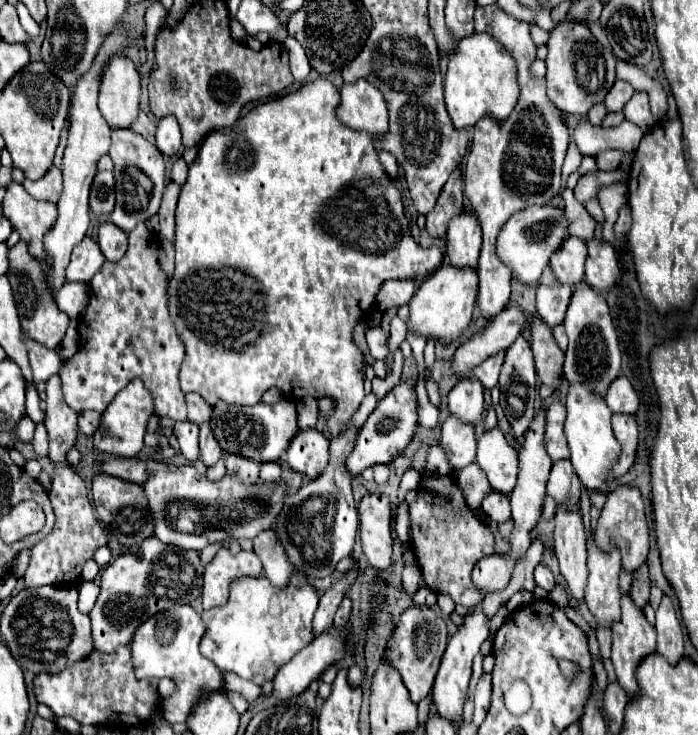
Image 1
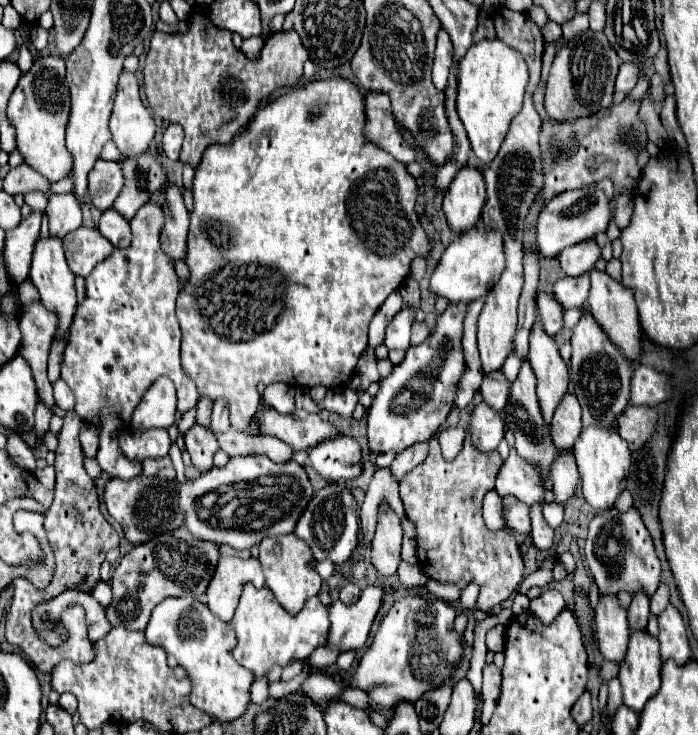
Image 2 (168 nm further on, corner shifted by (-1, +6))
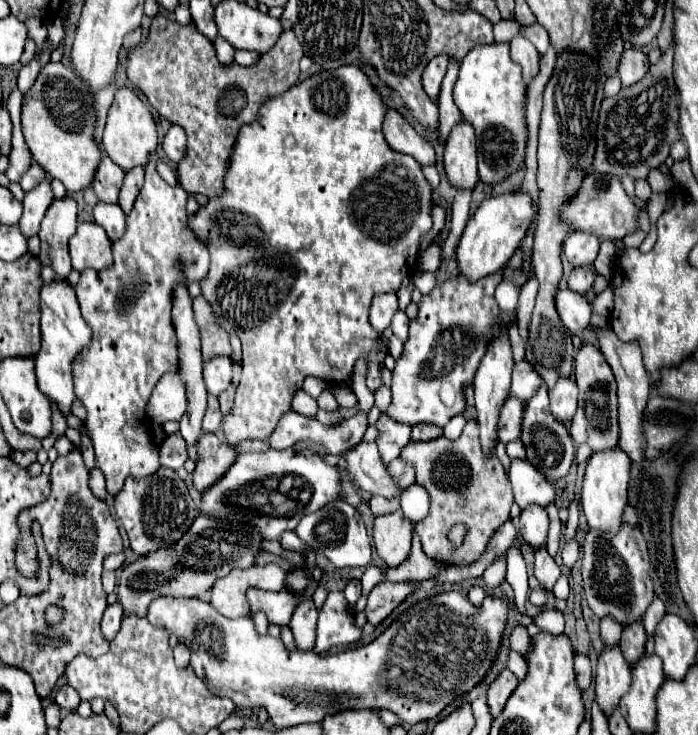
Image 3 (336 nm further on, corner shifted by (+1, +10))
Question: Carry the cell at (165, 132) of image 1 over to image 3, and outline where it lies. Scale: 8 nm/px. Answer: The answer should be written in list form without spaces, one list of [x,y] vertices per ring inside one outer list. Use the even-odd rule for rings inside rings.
[[[173,124],[169,128],[169,132],[165,134],[165,140],[163,140],[163,150],[167,154],[167,158],[177,164],[183,160],[185,152],[187,152],[187,136],[185,136],[185,130],[177,124]]]

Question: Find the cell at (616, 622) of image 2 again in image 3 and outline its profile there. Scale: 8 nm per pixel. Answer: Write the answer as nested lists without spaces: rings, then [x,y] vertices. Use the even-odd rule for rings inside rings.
[[[619,646],[605,648],[597,660],[597,678],[595,678],[595,694],[597,704],[605,718],[613,714],[619,706],[619,700],[627,694],[631,686],[631,668],[623,660]]]

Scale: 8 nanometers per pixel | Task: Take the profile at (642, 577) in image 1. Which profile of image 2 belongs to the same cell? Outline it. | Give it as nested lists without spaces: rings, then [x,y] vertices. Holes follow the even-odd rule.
[[[639,590],[633,596],[633,602],[627,610],[627,618],[629,618],[631,630],[643,630],[647,626],[647,618],[649,618],[649,596],[647,596],[647,592]]]

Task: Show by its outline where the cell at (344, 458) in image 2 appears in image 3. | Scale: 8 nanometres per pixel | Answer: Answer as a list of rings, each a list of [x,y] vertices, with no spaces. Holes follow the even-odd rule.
[[[361,442],[343,456],[347,460],[347,474],[357,480],[363,490],[375,496],[385,496],[389,500],[401,496],[401,488],[391,478],[387,466],[379,458],[375,444]]]

